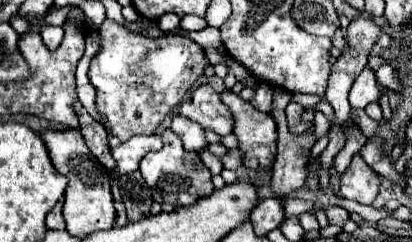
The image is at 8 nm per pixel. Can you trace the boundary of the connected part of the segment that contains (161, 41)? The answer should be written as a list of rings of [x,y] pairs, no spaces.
[[[105,20],[99,34],[101,50],[91,60],[89,80],[97,90],[99,112],[107,118],[109,130],[121,142],[135,134],[153,134],[209,66],[203,48],[185,34],[169,32],[159,38],[149,38],[131,32],[115,20]]]

